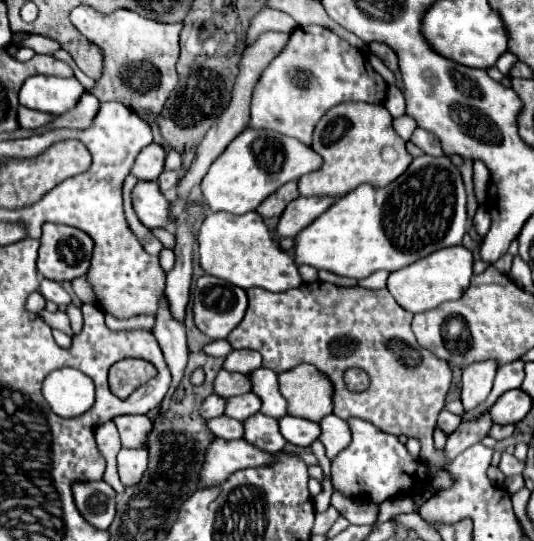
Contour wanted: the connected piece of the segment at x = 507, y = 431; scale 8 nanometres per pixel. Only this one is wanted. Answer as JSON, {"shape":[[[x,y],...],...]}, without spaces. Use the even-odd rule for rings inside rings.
{"shape":[[[494,424],[488,433],[488,436],[494,438],[497,441],[503,440],[513,434],[515,430],[515,424],[498,425]]]}

